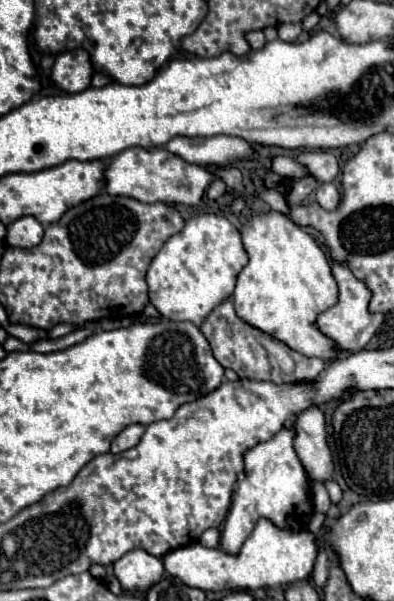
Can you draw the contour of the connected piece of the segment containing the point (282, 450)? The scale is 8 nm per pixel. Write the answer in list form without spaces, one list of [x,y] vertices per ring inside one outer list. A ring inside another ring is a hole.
[[[282,429],[276,437],[270,441],[264,441],[256,447],[252,447],[246,455],[246,479],[240,483],[232,495],[232,505],[226,517],[226,523],[222,527],[220,547],[226,553],[238,553],[240,545],[246,541],[246,537],[252,533],[256,521],[260,517],[268,517],[274,525],[292,529],[304,529],[312,515],[312,497],[310,497],[310,485],[306,471],[294,453],[292,447],[292,429]]]

